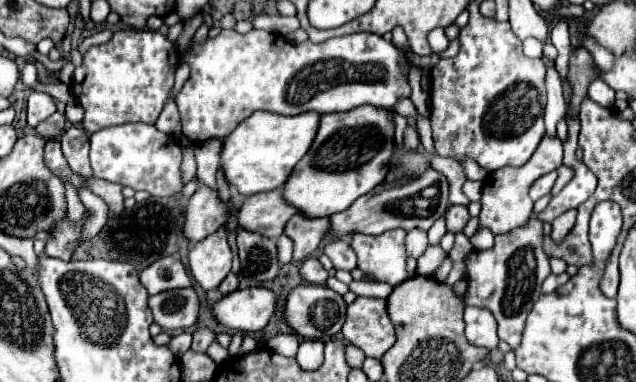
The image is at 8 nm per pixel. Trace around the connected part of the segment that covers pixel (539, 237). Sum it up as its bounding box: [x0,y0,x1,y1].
[466,218,550,350]

